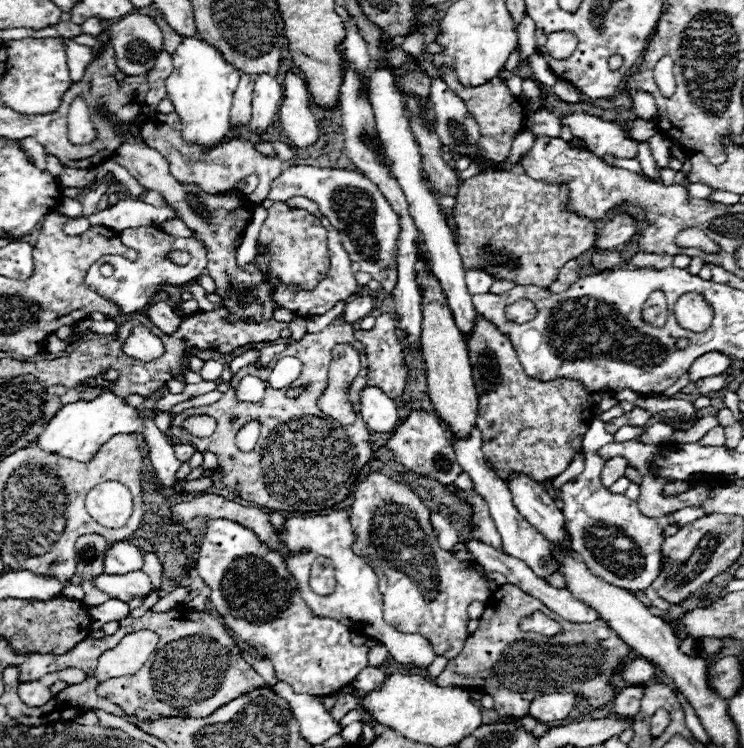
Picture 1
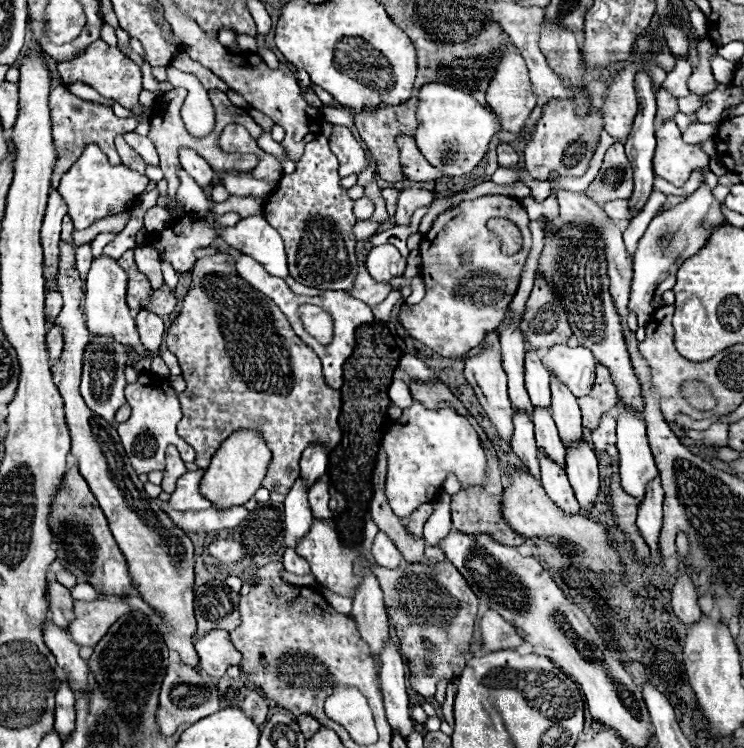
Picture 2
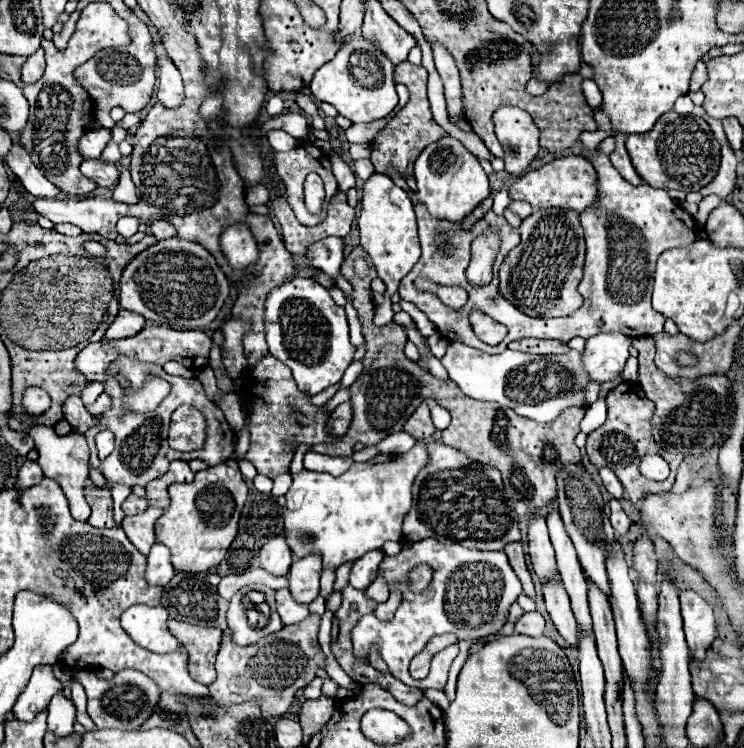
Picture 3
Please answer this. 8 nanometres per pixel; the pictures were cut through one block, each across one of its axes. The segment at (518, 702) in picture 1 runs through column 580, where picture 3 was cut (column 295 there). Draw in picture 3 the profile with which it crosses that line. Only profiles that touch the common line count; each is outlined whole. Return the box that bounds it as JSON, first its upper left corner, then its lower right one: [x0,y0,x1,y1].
[208,614,324,718]

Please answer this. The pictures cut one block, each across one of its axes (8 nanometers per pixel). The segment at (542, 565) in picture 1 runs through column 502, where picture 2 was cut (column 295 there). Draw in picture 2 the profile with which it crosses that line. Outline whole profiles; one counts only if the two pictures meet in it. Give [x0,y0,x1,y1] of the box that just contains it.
[284,480,312,548]

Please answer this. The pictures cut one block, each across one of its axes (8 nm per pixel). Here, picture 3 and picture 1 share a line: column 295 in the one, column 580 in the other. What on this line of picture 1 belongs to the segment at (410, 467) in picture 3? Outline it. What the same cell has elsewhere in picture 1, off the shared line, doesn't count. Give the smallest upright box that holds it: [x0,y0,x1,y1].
[562,418,704,590]

